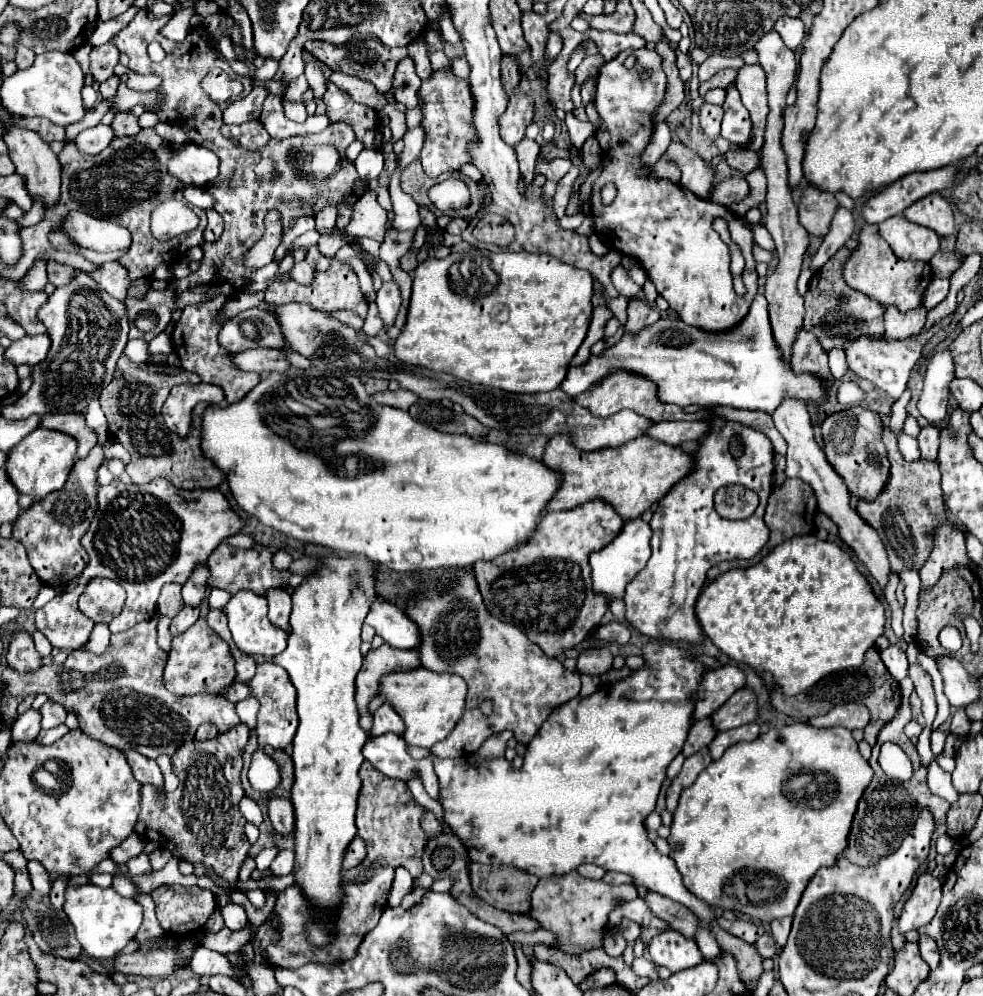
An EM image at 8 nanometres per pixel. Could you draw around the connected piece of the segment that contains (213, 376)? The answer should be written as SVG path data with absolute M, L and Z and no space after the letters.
M215 295L215 297L211 297L211 301L203 301L203 305L187 305L183 309L181 319L175 323L173 343L175 343L175 351L181 359L181 365L187 371L197 373L201 377L201 381L221 387L225 391L227 403L233 403L233 401L241 399L243 395L247 395L251 391L251 387L255 387L259 383L259 375L239 371L231 363L231 355L217 343L217 333L223 327L223 323L215 323L215 319L217 319L217 313L221 311L225 299L227 299L225 295Z

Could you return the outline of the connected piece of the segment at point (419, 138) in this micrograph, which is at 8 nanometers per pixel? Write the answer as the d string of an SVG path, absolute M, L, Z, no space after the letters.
M415 127L415 129L405 133L405 137L403 137L405 149L403 149L401 159L399 159L399 169L401 171L405 171L405 167L419 157L419 151L421 151L421 145L423 145L423 137L425 137L425 133L423 133L421 127Z

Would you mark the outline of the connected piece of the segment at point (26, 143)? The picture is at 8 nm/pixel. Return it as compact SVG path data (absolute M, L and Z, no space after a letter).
M7 127L5 129L5 143L9 147L9 157L15 163L19 175L25 177L27 193L31 193L31 199L39 199L45 209L57 205L59 201L59 187L61 187L61 165L57 155L51 151L43 139L35 131L29 129L17 129L17 127Z

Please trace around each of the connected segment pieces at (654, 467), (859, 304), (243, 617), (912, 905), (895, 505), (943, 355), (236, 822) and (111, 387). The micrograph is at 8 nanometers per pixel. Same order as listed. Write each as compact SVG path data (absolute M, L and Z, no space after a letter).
M555 435L549 439L541 463L561 473L563 481L553 499L547 503L545 513L567 511L587 501L601 499L607 501L625 521L641 517L645 509L657 503L677 481L681 481L693 469L693 457L689 453L643 435L627 441L621 447L607 447L591 453L575 449L567 435Z
M841 247L809 281L809 289L805 293L805 323L803 327L817 337L821 347L825 351L831 349L845 349L847 341L853 341L861 335L883 335L883 307L863 293L849 289L849 285L843 279L843 265L847 263L847 257L851 255L851 249Z
M243 589L243 591L235 593L235 595L231 595L227 605L223 607L223 613L229 619L229 629L233 633L233 641L243 653L275 657L285 649L289 635L283 633L279 627L275 627L267 619L267 599L265 597L259 597L257 593Z
M921 873L899 917L901 933L927 925L933 919L939 901L941 901L941 879L933 877L931 873Z
M889 427L883 431L883 443L889 449L889 461L891 461L891 479L883 493L875 501L859 501L857 513L879 533L889 561L891 569L895 573L915 567L921 569L927 561L931 547L933 547L933 531L937 525L949 521L943 509L943 491L941 491L941 473L939 465L935 461L919 459L915 463L909 463L903 459L897 447L899 433L893 433Z
M949 351L935 353L929 361L923 393L919 399L919 413L933 425L939 425L947 417L949 383L955 377L953 359Z
M237 725L231 733L217 735L209 741L185 741L175 755L171 755L173 771L179 777L179 787L173 793L165 793L165 807L159 805L153 787L141 787L141 811L135 825L135 833L147 841L161 843L175 857L191 861L199 875L205 875L205 867L213 867L215 877L229 881L237 879L239 867L247 857L249 841L245 837L245 817L239 811L239 801L245 797L241 787L241 749L249 741L247 725Z
M125 355L119 359L117 377L103 389L99 403L109 423L109 433L119 441L131 455L131 463L125 471L131 477L131 483L147 483L155 477L171 481L179 489L211 489L225 481L225 475L213 467L201 453L201 411L193 417L191 433L181 439L165 427L161 407L165 395L165 379L169 379L169 367L161 365L137 365Z

